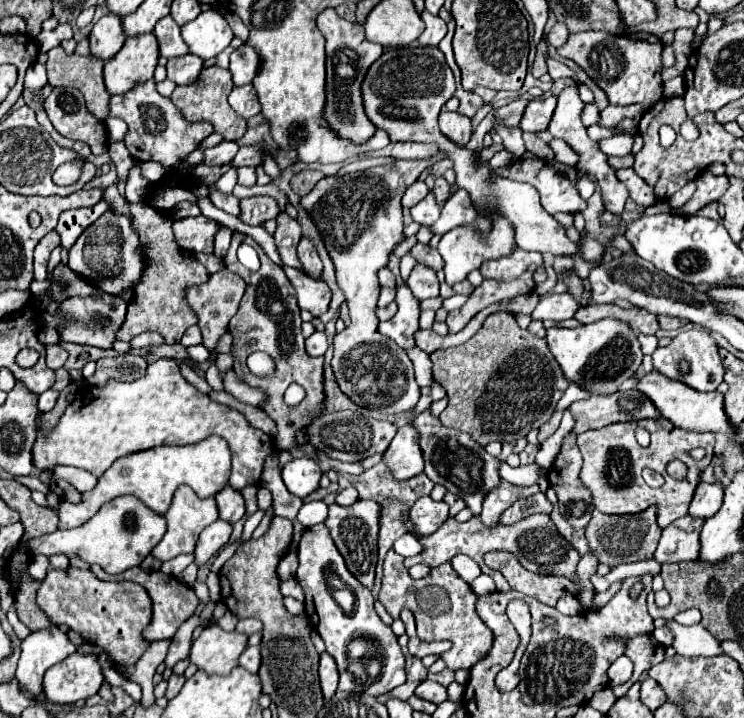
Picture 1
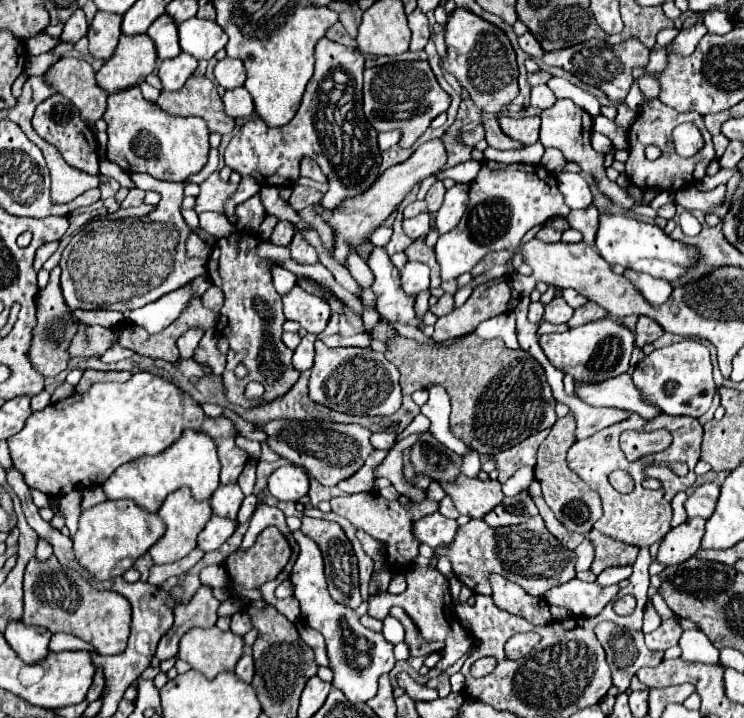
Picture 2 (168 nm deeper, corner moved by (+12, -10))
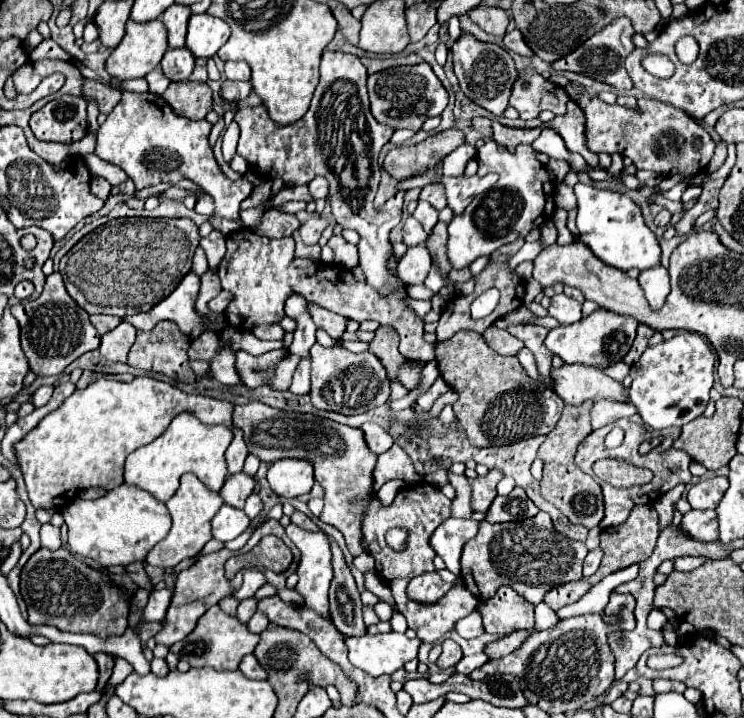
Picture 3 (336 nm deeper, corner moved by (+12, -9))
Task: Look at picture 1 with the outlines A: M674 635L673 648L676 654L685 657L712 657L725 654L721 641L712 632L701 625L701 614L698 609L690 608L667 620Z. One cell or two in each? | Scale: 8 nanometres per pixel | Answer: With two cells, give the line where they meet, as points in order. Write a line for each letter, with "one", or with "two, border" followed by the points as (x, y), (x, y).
A: two, border (673, 620), (684, 625), (700, 624)

